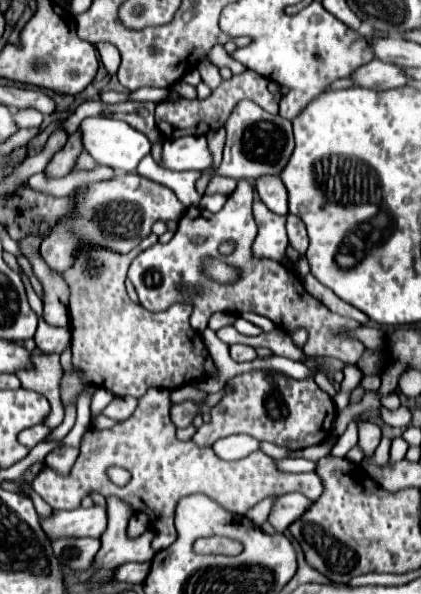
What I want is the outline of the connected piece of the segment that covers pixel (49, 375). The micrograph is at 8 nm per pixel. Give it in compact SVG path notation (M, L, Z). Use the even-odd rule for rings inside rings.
M35 352L35 370L27 370L19 374L21 386L25 390L33 390L43 394L49 404L51 404L51 414L47 418L49 428L57 428L63 422L63 402L59 394L59 384L61 384L61 364L59 358Z

